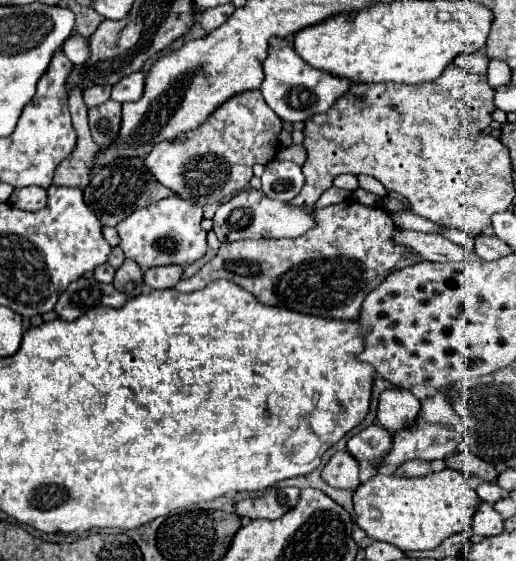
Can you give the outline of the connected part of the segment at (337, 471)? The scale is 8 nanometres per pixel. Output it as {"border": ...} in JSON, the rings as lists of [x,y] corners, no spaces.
{"border":[[[348,451],[336,453],[336,455],[328,461],[328,465],[324,467],[322,479],[324,479],[330,487],[334,487],[334,489],[354,491],[354,489],[360,485],[356,459],[352,459],[352,455],[348,455]]]}

